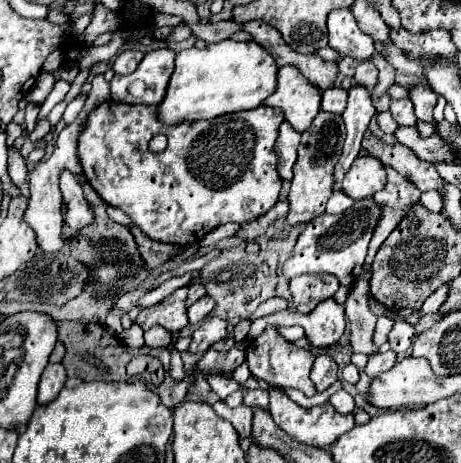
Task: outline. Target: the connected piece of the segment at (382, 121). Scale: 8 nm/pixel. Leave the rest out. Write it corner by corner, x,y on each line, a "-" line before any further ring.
381,112
377,120
379,120
379,126
381,126
381,130
383,130
383,132
387,132
387,134
395,134
395,130
399,128
399,124
393,120
391,112

